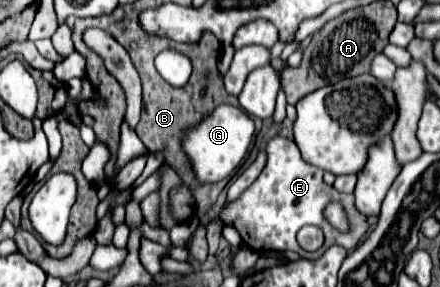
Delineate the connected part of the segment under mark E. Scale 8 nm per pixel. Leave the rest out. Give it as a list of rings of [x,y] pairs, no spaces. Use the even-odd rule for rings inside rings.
[[[280,135],[272,137],[266,145],[266,157],[268,159],[260,177],[234,203],[224,207],[220,213],[220,219],[226,225],[232,225],[238,229],[244,245],[248,245],[250,249],[258,253],[280,251],[280,253],[300,255],[304,259],[318,259],[332,245],[340,245],[352,251],[362,243],[368,231],[368,219],[354,207],[354,195],[340,193],[332,185],[326,185],[322,181],[324,171],[304,163],[292,139],[286,139]],[[334,199],[342,199],[344,209],[348,211],[348,219],[352,219],[352,231],[348,235],[340,235],[334,227],[330,227],[330,223],[326,223],[322,215],[328,201],[334,201]],[[304,225],[316,225],[324,231],[324,245],[314,253],[304,251],[296,241],[296,233]]]

